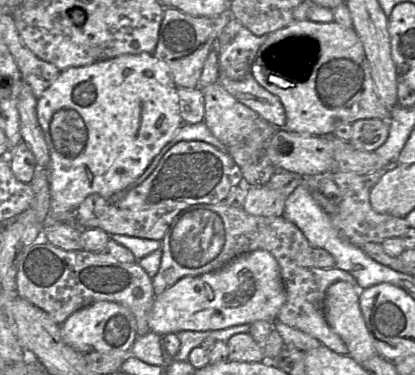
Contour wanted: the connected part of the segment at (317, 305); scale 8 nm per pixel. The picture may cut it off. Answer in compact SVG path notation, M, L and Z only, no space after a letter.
M223 202L197 204L180 212L172 221L162 240L162 261L153 278L153 290L159 295L187 276L202 275L217 270L240 255L266 250L277 260L286 292L286 301L277 320L319 340L330 350L348 355L341 337L328 325L324 313L324 299L328 287L345 281L358 289L356 279L347 271L333 267L318 268L313 262L313 247L303 232L284 216L254 216L244 208Z

